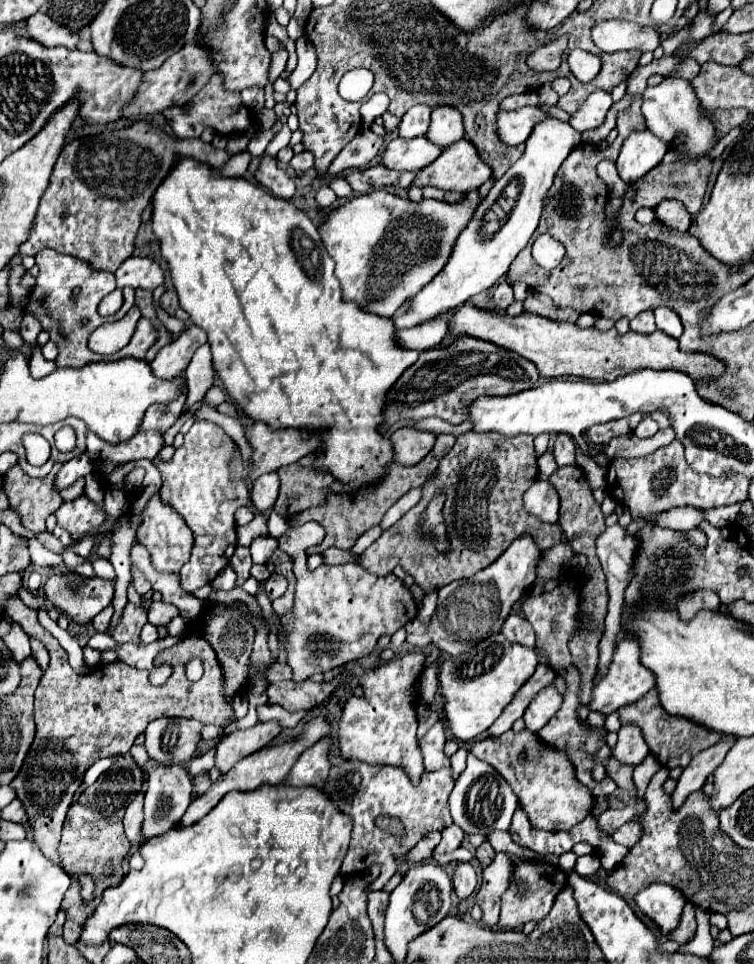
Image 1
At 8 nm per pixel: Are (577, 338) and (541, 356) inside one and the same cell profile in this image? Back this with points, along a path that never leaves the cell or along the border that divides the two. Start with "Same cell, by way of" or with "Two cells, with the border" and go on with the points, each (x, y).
Same cell, by way of (558, 344)

